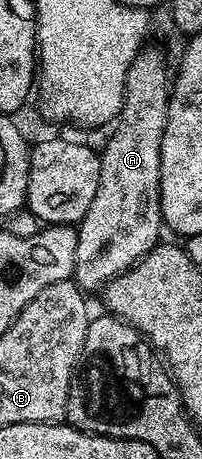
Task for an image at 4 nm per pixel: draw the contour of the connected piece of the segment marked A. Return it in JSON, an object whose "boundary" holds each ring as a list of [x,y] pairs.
{"boundary":[[[144,48],[127,73],[125,102],[113,134],[100,150],[99,187],[87,215],[76,226],[75,280],[82,290],[104,286],[133,268],[158,244],[161,219],[161,140],[169,118],[171,73],[157,49]]]}

